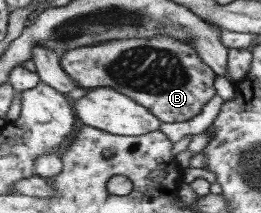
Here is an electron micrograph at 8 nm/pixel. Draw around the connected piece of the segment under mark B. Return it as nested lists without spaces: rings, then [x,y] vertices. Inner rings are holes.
[[[154,35],[153,37],[133,39],[112,39],[99,45],[78,47],[65,52],[62,57],[63,69],[79,85],[79,87],[113,88],[129,97],[135,98],[141,105],[147,106],[162,122],[177,123],[189,121],[199,115],[206,103],[218,93],[215,87],[216,71],[209,67],[188,39],[175,39],[170,35]]]

